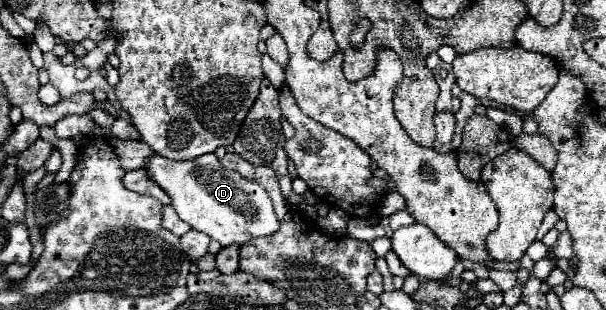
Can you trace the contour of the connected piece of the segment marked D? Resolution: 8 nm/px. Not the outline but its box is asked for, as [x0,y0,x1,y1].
[140,151,278,247]

